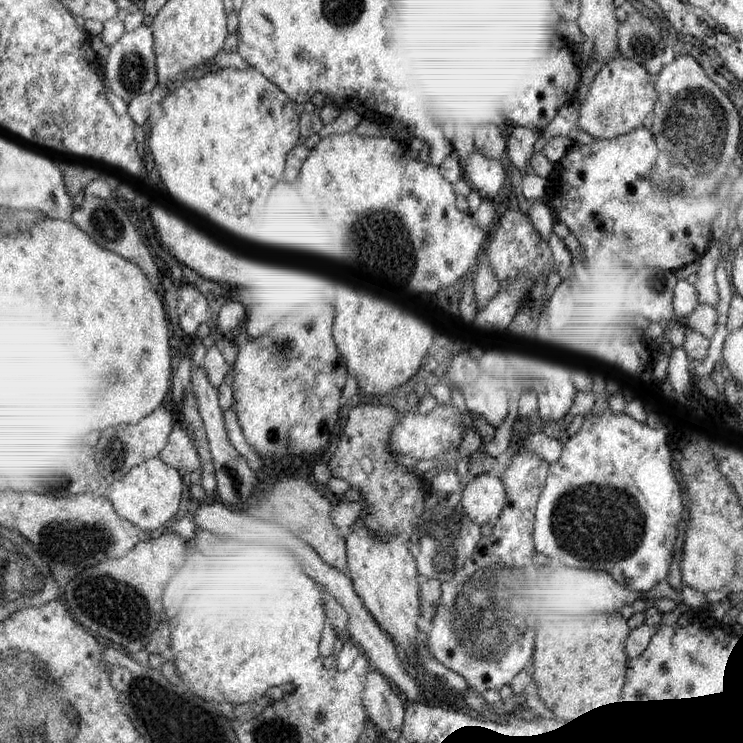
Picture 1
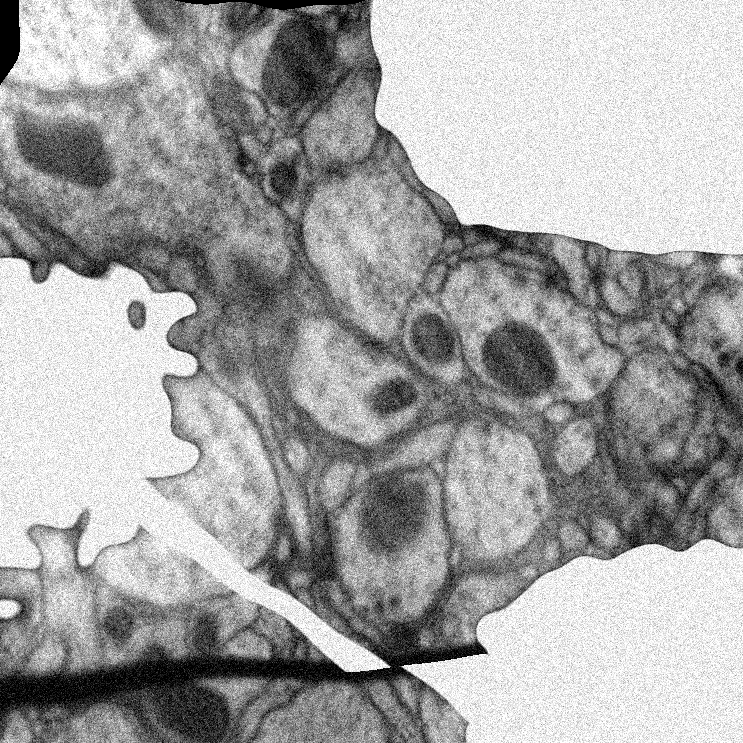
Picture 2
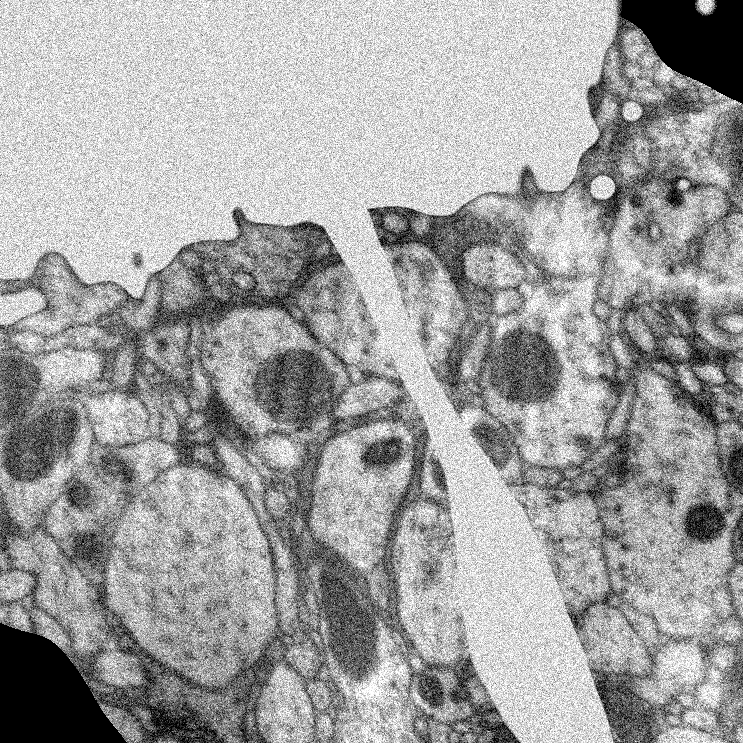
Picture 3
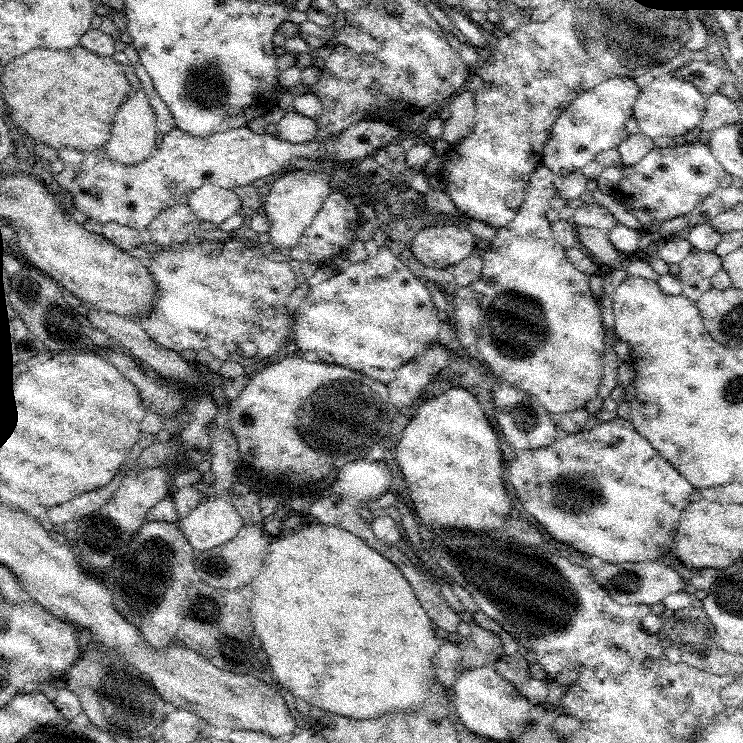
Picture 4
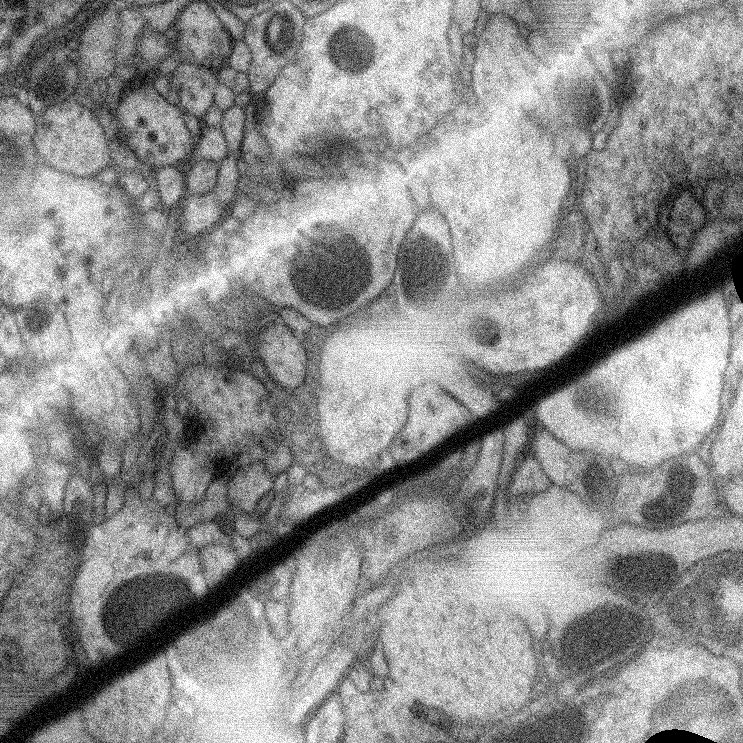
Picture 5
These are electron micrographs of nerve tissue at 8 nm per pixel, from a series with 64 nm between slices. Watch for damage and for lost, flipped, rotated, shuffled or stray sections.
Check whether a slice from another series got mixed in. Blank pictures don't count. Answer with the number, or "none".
none

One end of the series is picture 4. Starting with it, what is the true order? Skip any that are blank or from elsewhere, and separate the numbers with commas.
4, 3, 2, 1, 5

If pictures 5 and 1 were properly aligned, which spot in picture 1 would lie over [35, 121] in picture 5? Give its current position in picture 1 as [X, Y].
[656, 80]

